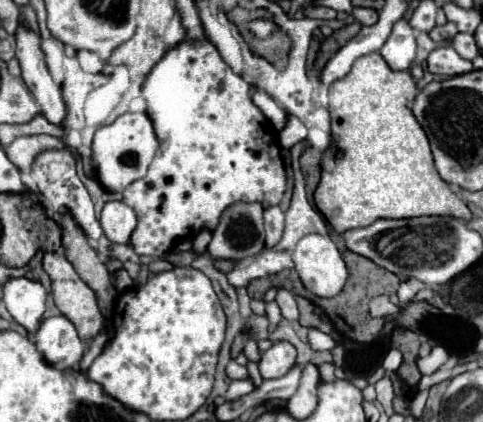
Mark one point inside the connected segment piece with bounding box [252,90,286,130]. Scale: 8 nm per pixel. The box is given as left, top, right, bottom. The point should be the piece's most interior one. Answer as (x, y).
(274, 113)

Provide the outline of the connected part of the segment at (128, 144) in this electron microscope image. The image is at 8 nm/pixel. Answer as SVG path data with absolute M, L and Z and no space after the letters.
M143 112L122 114L112 124L102 126L94 134L92 142L92 166L98 170L100 184L110 192L122 192L128 184L146 176L146 170L158 150L158 138L154 132L154 124Z

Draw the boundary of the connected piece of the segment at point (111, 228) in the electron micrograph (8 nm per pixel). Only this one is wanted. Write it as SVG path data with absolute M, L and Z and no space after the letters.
M108 202L100 214L100 224L108 240L116 244L128 244L138 224L136 212L124 202Z

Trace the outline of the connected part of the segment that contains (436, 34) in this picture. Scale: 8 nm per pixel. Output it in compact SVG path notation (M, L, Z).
M448 22L448 24L444 24L444 26L436 26L436 28L432 28L432 30L428 32L428 36L430 36L434 42L452 40L456 34L458 34L458 28L456 28L456 24L452 24L452 22Z

